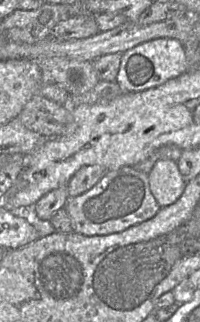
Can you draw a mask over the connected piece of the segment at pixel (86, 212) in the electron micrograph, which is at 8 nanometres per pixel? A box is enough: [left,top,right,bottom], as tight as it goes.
[64,166,161,236]

